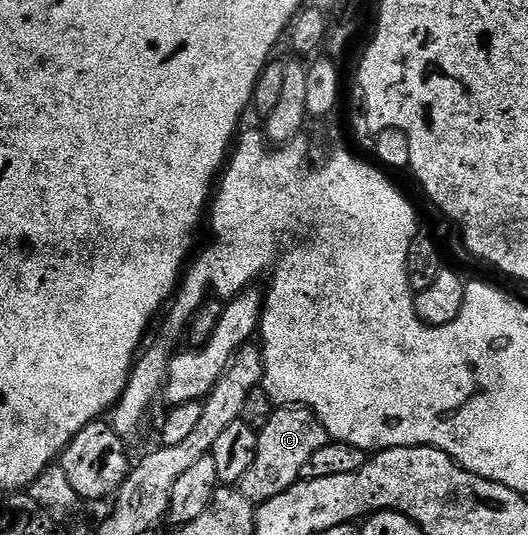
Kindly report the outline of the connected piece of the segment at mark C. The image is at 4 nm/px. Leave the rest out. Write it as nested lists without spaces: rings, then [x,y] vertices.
[[[281,406],[272,411],[266,426],[259,431],[257,458],[251,471],[239,483],[239,489],[252,503],[260,504],[284,493],[302,477],[304,467],[321,446],[329,443],[325,426],[311,409]]]

